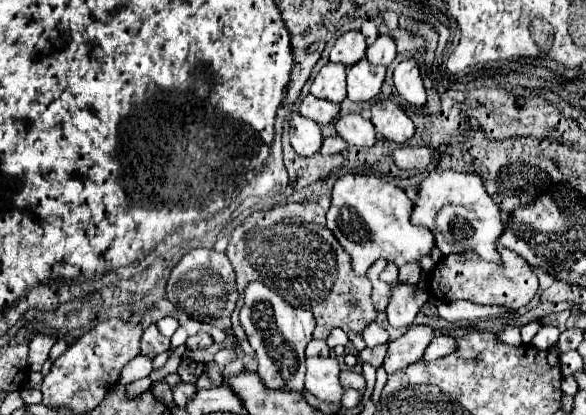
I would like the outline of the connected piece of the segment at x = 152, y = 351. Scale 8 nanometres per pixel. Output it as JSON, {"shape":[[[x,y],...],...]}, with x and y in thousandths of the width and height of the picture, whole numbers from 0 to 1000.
{"shape":[[[258,781],[258,786],[244,800],[244,810],[241,810],[241,858],[265,863],[271,848],[288,843],[288,834],[292,834],[292,819],[282,814],[282,810],[271,800],[268,781]]]}

